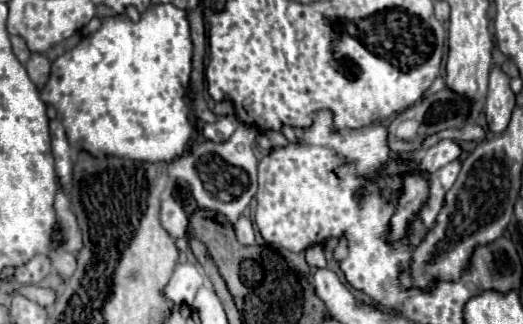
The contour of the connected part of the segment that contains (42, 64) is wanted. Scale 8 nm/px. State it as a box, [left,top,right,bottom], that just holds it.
[26,53,50,89]

